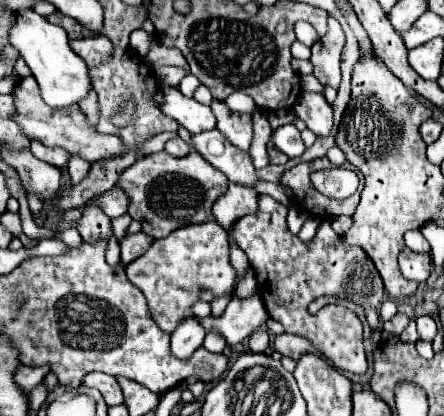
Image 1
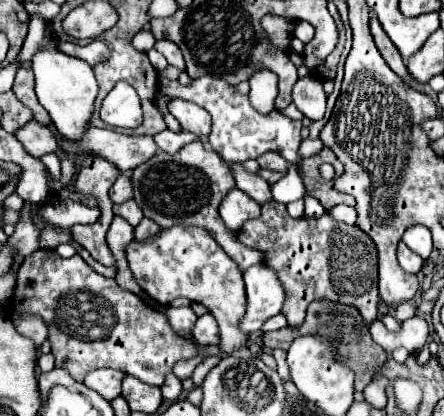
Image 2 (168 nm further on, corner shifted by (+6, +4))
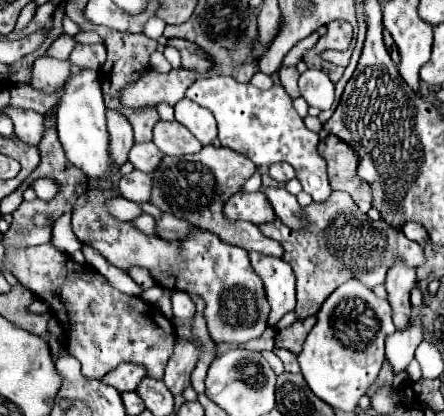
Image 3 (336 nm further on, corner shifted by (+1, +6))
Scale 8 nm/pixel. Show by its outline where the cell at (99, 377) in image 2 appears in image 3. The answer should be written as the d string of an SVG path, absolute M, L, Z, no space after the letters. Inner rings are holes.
M121 362L115 370L111 370L103 380L111 386L115 386L119 392L127 392L127 390L137 390L137 386L141 384L141 380L147 378L145 366L143 364L135 364L135 362Z

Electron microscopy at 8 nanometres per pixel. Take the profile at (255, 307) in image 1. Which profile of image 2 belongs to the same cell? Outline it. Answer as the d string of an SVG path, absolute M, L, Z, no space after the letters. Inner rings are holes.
M256 264L250 266L250 270L244 272L244 284L246 284L246 314L242 316L238 328L246 334L254 334L262 328L262 324L270 318L276 316L282 310L284 304L284 288L280 286L276 274L272 274L272 270L268 270L268 266L264 264Z

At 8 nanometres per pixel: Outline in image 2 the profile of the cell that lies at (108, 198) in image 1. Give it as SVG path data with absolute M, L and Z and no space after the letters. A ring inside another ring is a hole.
M120 174L118 180L114 182L114 186L110 188L110 200L114 204L124 204L130 198L132 198L132 182L126 174Z

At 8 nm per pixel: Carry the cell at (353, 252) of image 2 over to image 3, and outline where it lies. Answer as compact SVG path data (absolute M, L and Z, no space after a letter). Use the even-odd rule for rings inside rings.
M335 190L325 202L307 206L305 216L309 220L309 226L301 232L289 230L279 218L275 222L259 226L265 236L283 244L283 260L291 264L297 276L295 312L299 320L315 316L325 298L353 276L357 276L365 286L373 288L377 284L383 284L379 278L385 276L385 272L395 264L397 258L411 268L419 268L426 262L423 246L409 240L403 232L397 232L397 228L367 218L367 214L357 208L357 204L347 192Z

